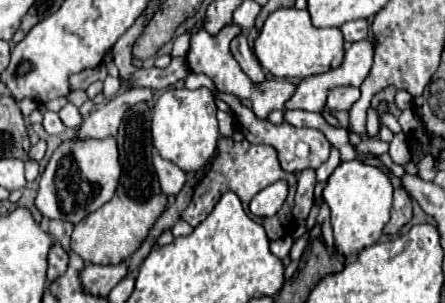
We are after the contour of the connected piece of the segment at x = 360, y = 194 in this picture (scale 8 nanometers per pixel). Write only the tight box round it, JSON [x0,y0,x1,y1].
[323,160,393,256]

